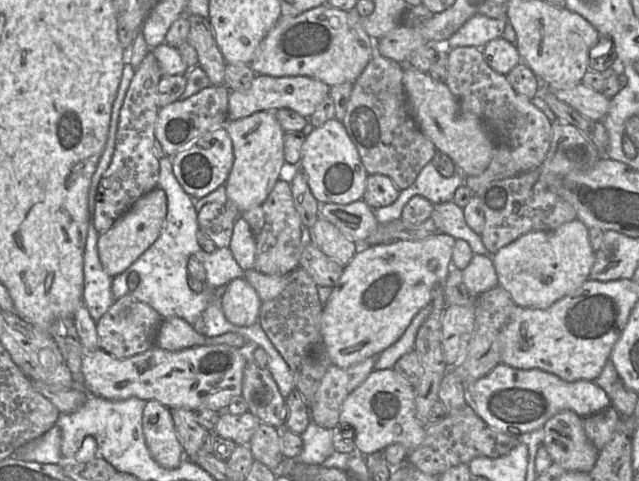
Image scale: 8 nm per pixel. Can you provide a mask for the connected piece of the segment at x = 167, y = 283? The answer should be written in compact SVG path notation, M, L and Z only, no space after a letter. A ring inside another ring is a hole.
M157 139L154 141L154 152L158 159L160 159L158 186L162 188L167 195L167 216L164 226L156 241L128 269L118 276L112 278L111 290L114 300L124 296L133 297L139 302L145 303L155 309L163 318L182 318L191 326L194 326L195 322L203 313L205 322L203 335L207 337L220 336L229 332L240 334L247 341L247 344L252 346L252 352L257 346L266 351L268 354L269 371L278 386L280 394L286 399L291 391L295 388L293 375L281 354L276 350L266 333L261 328L259 321L248 327L233 325L225 318L221 307L220 300L227 288L227 285L232 280L243 277L244 270L236 262L229 247L216 248L212 253L207 253L201 249L197 241L197 231L199 229L199 225L198 214L194 207L194 198L185 192L183 187L176 179L173 173L172 157L169 157L165 154L160 142ZM190 256L197 257L204 265L206 271L204 290L200 293L193 292L188 285L189 274L187 262Z

